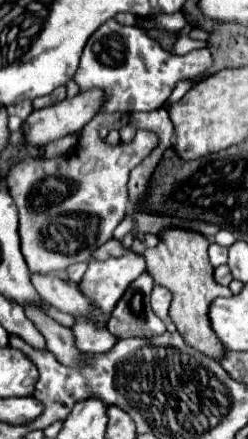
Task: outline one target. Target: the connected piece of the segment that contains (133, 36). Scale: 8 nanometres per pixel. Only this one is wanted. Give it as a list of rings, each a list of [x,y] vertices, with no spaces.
[[[111,18],[87,40],[75,80],[81,90],[101,88],[107,92],[107,102],[101,112],[149,112],[163,106],[179,80],[195,80],[211,66],[213,56],[207,48],[175,56],[165,52],[159,42],[145,34],[145,30],[137,26],[121,26]]]

